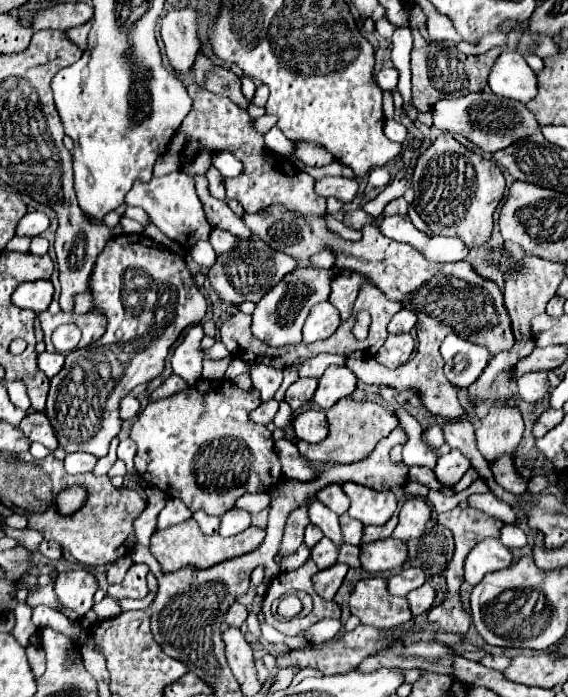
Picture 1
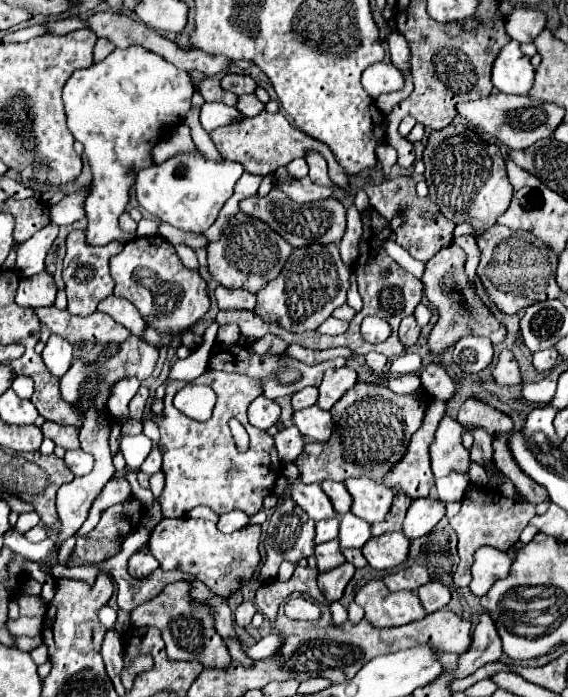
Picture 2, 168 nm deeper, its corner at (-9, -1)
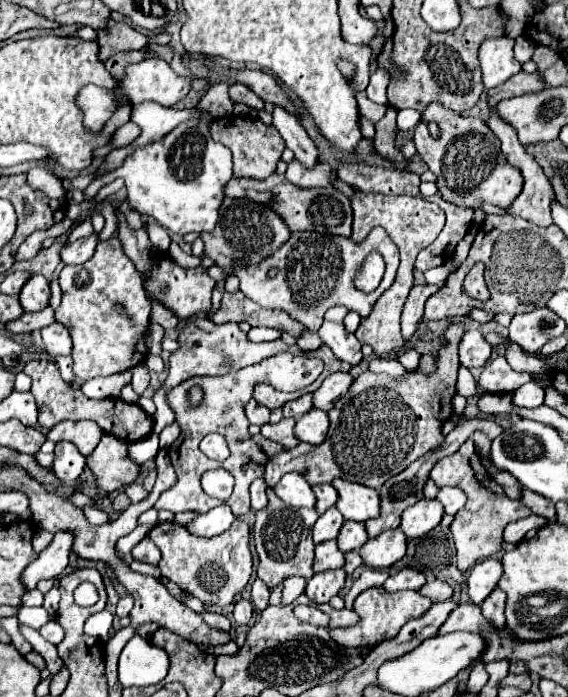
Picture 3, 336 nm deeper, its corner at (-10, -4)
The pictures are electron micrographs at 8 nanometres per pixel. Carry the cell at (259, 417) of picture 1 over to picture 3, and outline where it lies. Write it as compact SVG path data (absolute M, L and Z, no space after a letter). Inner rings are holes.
M250 399L248 401L248 405L246 405L246 417L248 417L248 421L252 423L252 425L266 425L268 423L268 419L270 419L270 409L266 409L266 407L262 407L262 405L258 405L254 399Z

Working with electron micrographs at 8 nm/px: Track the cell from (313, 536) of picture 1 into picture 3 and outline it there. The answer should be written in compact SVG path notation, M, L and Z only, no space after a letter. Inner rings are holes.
M328 509L324 515L318 517L318 521L314 523L314 543L324 543L324 541L330 541L330 539L336 539L338 537L338 531L344 523L344 517L338 513L338 509Z

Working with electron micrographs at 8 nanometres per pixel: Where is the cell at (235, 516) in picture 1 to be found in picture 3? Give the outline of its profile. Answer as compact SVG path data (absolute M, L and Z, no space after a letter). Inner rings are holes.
M222 503L222 505L214 507L210 513L200 515L196 521L188 523L186 527L190 527L194 535L214 537L214 535L222 535L224 531L228 531L234 521L236 521L236 517L234 517L230 505Z

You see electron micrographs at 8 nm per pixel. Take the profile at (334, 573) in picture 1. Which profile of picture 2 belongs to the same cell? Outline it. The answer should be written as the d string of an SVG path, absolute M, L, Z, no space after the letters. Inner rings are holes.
M349 562L341 564L341 566L337 566L337 568L329 570L329 572L319 574L317 586L325 594L327 602L335 602L335 600L339 600L343 596L343 590L349 584L349 580L353 578L353 574L355 574L355 566L349 564Z

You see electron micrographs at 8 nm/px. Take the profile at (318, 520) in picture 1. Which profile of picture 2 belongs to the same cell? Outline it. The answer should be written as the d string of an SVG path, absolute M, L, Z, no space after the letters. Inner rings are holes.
M283 462L283 476L287 476L289 486L291 486L291 500L301 506L309 518L323 520L323 518L335 518L335 510L327 494L321 490L319 484L303 484L299 480L299 470L293 462Z

